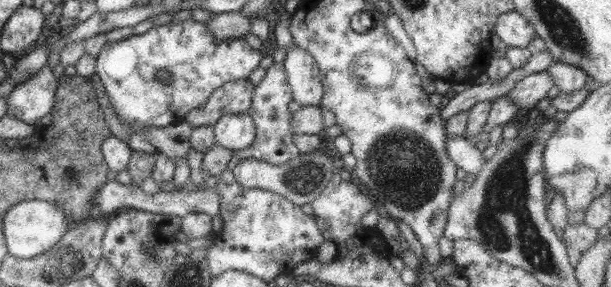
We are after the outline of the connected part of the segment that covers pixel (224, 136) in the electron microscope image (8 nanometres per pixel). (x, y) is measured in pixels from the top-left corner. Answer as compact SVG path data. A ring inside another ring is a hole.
M223 114L214 124L216 145L228 150L248 148L255 136L255 126L250 114Z

